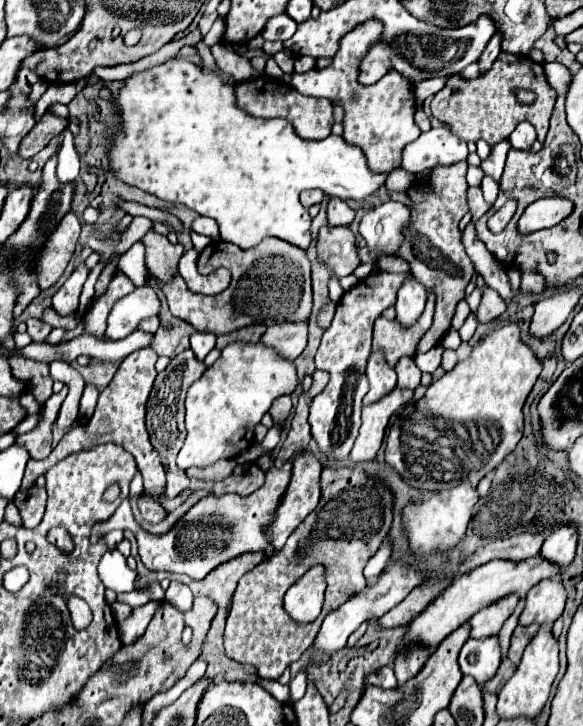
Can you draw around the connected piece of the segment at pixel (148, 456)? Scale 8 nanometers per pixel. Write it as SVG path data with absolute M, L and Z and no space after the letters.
M141 348L141 350L135 350L131 352L119 366L117 374L113 376L113 380L109 382L109 386L99 394L99 402L97 402L97 408L95 408L95 414L93 418L87 422L87 424L79 424L79 426L73 426L63 438L61 442L51 450L51 454L43 460L29 460L27 462L27 468L25 468L25 476L23 476L23 484L21 484L21 490L29 490L35 486L35 480L39 476L43 476L49 468L53 468L57 462L61 462L65 456L73 454L73 452L81 452L81 450L89 450L93 446L101 446L105 442L113 442L113 444L119 444L123 446L125 450L129 450L133 454L133 458L137 460L137 466L139 466L139 472L143 476L143 482L145 482L145 496L149 498L139 498L137 504L139 504L139 510L143 514L145 520L151 520L151 522L161 522L165 518L165 510L155 504L155 502L161 502L161 494L165 490L165 470L161 466L161 460L159 460L159 454L153 450L151 442L149 442L149 434L145 430L145 404L147 404L147 398L149 398L149 392L151 392L151 386L153 386L153 380L157 376L157 370L155 370L155 362L157 362L157 352L153 348Z

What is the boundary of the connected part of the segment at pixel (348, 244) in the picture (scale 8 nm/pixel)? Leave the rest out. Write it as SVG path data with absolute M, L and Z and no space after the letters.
M321 226L317 236L317 260L335 276L349 276L359 264L353 230L349 226Z

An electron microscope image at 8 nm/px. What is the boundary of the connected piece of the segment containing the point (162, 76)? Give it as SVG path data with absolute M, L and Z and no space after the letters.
M167 60L155 68L149 68L141 74L133 74L125 80L123 88L113 96L113 106L123 122L123 128L125 132L119 134L115 138L115 144L113 144L113 150L111 150L111 168L115 172L115 176L119 176L123 182L131 184L131 186L137 186L149 194L155 194L157 198L161 200L167 200L167 202L181 202L185 204L187 208L199 212L201 216L209 216L209 218L215 218L219 228L221 228L221 240L225 242L231 242L231 244L237 244L241 248L253 248L257 246L263 238L267 236L277 236L281 240L287 240L289 244L295 244L299 248L307 248L309 242L311 242L310 226L311 220L308 210L303 207L299 201L299 194L303 190L309 190L309 188L321 188L323 192L327 194L335 194L339 198L345 198L345 200L365 200L367 196L371 196L375 190L379 190L385 180L387 180L387 172L373 172L367 164L367 156L363 154L363 150L355 144L349 144L347 140L343 140L343 136L327 136L325 140L317 140L317 142L311 142L311 140L301 140L295 132L293 132L293 126L287 122L287 120L281 120L281 118L253 118L249 116L247 112L239 110L237 104L235 104L235 90L233 90L233 84L227 84L219 78L217 72L203 72L199 70L197 64L189 62L189 60Z

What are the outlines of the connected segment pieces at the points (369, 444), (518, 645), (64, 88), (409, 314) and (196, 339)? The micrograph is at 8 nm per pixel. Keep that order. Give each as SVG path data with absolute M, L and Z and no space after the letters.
M393 390L373 406L363 408L363 424L359 428L359 436L355 440L355 446L351 450L351 460L361 464L361 462L371 462L383 442L385 428L391 420L391 416L405 406L411 400L413 392L409 390Z
M533 624L533 626L517 626L513 636L511 636L511 648L509 648L509 660L513 660L515 666L519 666L519 660L521 660L521 654L525 650L525 646L533 640L533 634L537 634L539 630L539 624Z
M79 80L79 82L71 82L71 84L49 84L47 92L39 98L37 106L35 106L35 120L41 118L41 114L47 112L49 104L53 102L61 102L61 104L69 104L73 100L73 96L87 84L87 80Z
M407 278L397 294L397 304L395 304L397 318L395 320L401 326L415 324L419 320L419 316L423 314L425 302L427 302L425 288L415 278Z
M195 332L191 336L191 350L195 352L197 360L203 360L215 348L215 336L209 332Z

